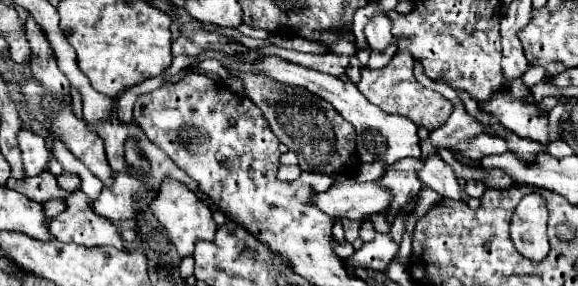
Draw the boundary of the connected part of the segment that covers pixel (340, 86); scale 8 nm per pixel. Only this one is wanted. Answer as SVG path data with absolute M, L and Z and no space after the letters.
M261 56L257 62L257 72L265 72L265 76L269 76L271 80L277 80L281 84L287 86L299 86L305 88L309 92L313 92L315 96L321 96L323 100L327 100L347 122L351 122L355 126L357 132L357 156L361 162L375 162L375 160L383 160L385 164L393 164L401 158L421 158L421 140L417 136L417 126L405 118L405 116L397 116L397 114L387 114L381 108L373 106L359 90L355 84L341 80L337 76L331 74L323 74L293 62L287 62L279 56Z

